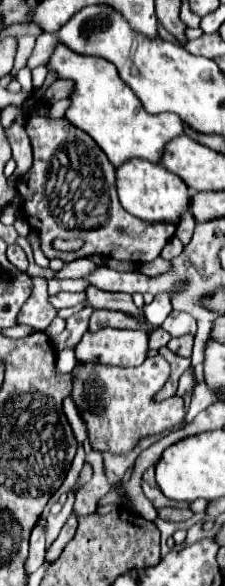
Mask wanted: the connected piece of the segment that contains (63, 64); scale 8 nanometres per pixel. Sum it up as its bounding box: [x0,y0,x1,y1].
[45,43,183,167]

